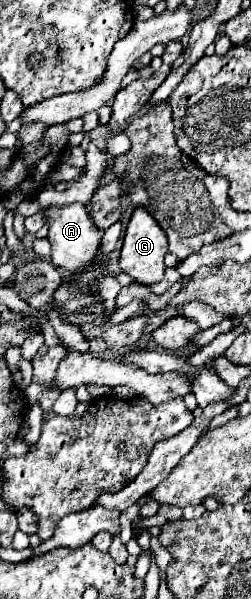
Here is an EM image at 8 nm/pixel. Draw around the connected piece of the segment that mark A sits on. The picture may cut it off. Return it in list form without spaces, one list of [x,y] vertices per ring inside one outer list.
[[[72,203],[72,205],[64,205],[64,207],[50,207],[46,211],[46,217],[48,217],[48,241],[52,243],[52,253],[50,253],[52,263],[56,267],[68,269],[72,273],[82,269],[82,265],[90,265],[96,257],[102,233],[94,227],[90,215],[86,213],[86,207],[82,203]]]

